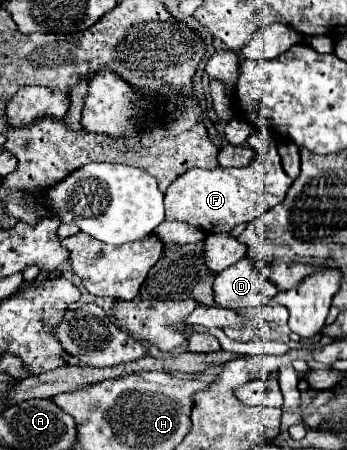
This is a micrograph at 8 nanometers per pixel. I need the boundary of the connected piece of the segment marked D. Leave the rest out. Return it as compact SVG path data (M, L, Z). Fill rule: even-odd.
M243 257L235 265L217 273L213 291L217 305L239 311L267 305L279 289L255 269L255 261L251 257Z

